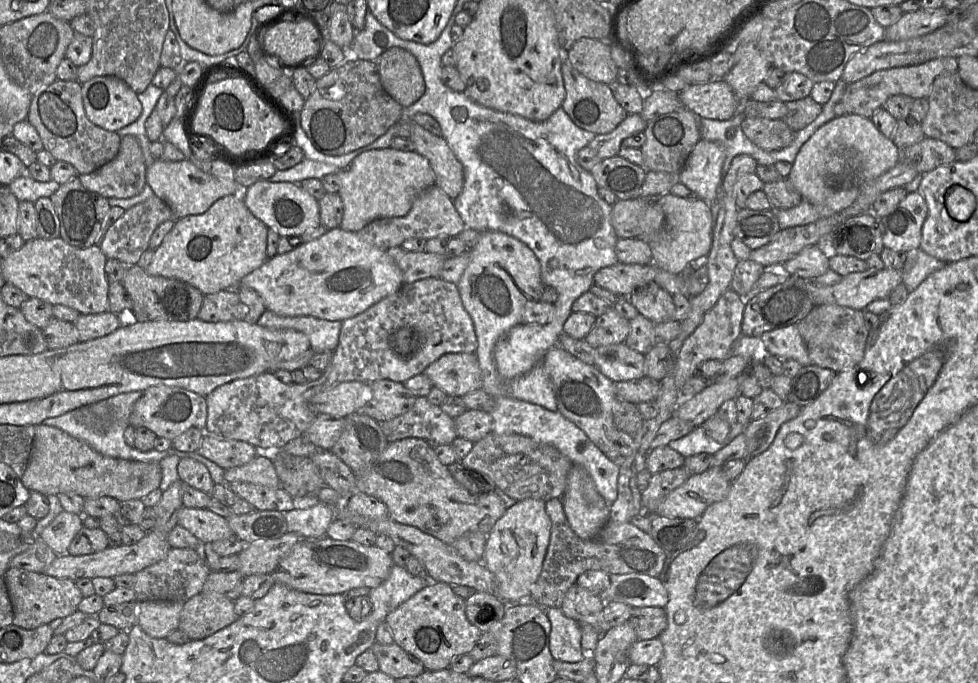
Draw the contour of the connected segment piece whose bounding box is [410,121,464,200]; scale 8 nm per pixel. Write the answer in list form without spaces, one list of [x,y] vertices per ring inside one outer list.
[[[412,121],[410,140],[415,151],[428,159],[435,174],[435,185],[454,200],[464,186],[464,168],[446,140]]]

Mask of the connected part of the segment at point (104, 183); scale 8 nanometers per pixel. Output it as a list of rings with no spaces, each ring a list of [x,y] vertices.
[[[131,135],[121,138],[117,156],[99,169],[78,175],[82,185],[109,198],[131,198],[140,194],[145,185],[147,166],[138,140]]]

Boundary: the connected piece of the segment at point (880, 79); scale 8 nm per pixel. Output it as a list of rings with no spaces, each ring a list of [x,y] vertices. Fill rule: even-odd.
[[[941,57],[919,65],[876,71],[867,77],[848,84],[840,102],[846,108],[847,114],[856,114],[870,119],[874,111],[880,108],[890,96],[906,95],[912,99],[927,98],[933,81],[939,75],[954,73],[957,72],[957,69],[957,58]]]

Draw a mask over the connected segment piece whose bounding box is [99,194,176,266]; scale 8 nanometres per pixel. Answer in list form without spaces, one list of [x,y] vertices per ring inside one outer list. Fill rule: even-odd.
[[[155,194],[125,210],[124,214],[107,230],[99,247],[107,259],[117,259],[126,266],[137,264],[149,249],[153,232],[163,222],[176,220],[171,208]]]

